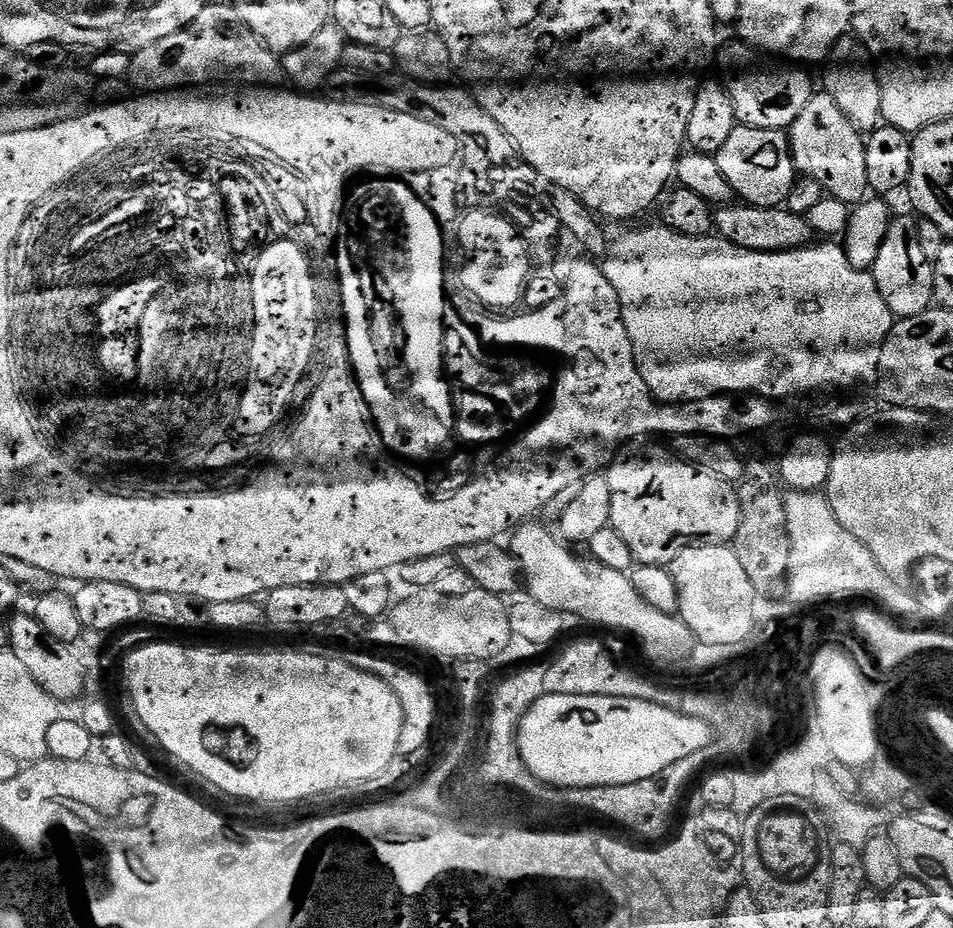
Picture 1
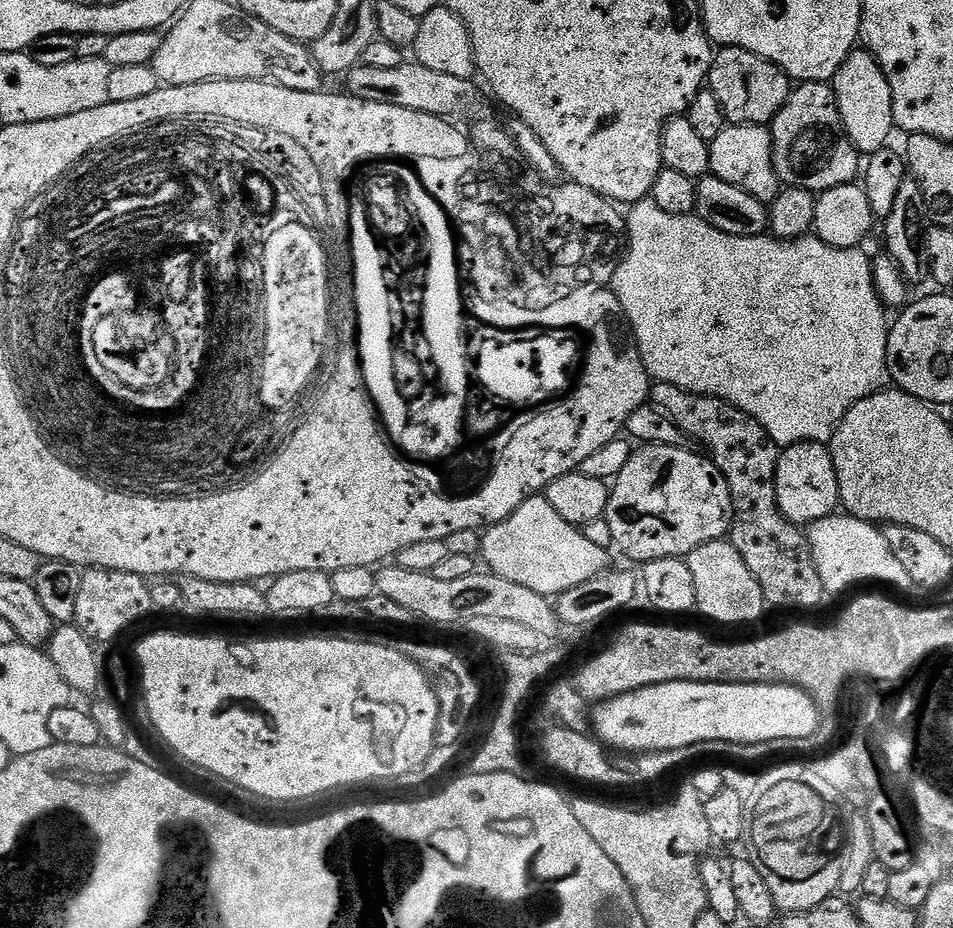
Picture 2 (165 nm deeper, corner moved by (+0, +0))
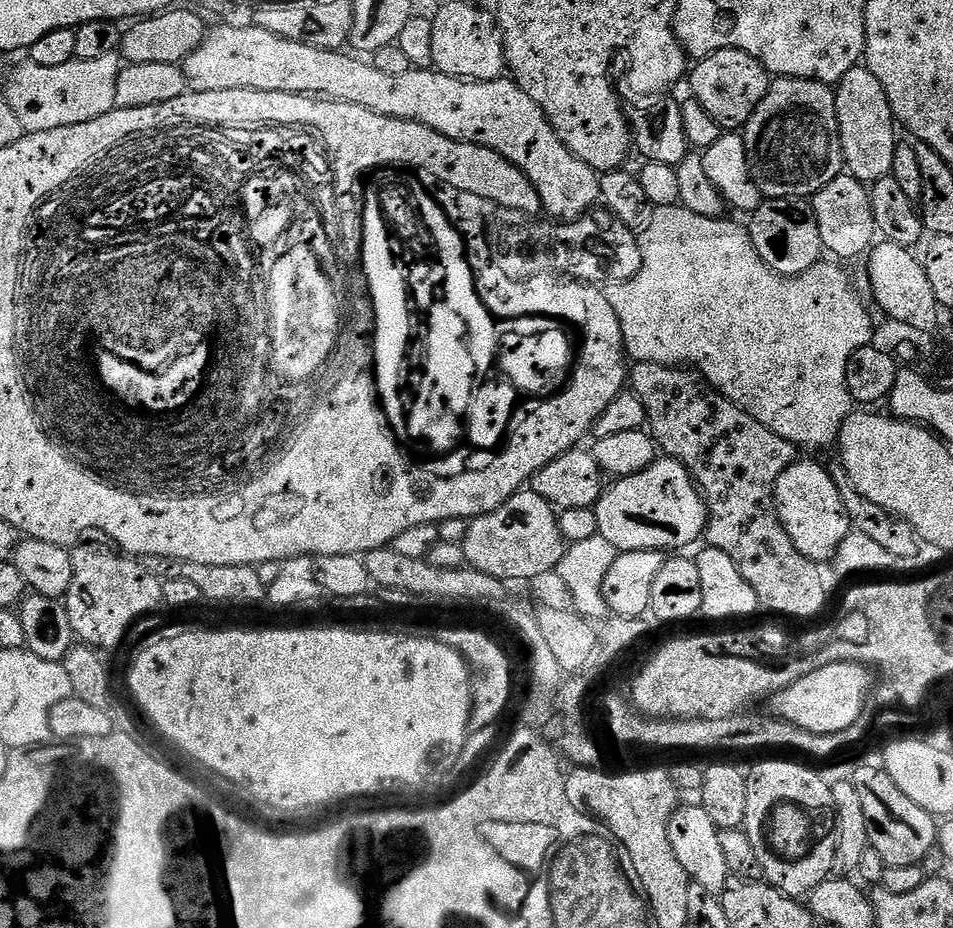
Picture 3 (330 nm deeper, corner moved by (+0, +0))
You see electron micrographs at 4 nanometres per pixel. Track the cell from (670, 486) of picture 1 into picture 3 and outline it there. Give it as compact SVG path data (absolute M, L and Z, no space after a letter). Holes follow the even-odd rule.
M657 458L646 470L633 476L621 476L615 482L609 483L600 494L600 501L596 503L598 514L598 530L610 546L614 546L617 553L633 552L634 550L684 550L687 544L705 535L708 527L708 502L704 498L688 468L682 462L671 458Z

